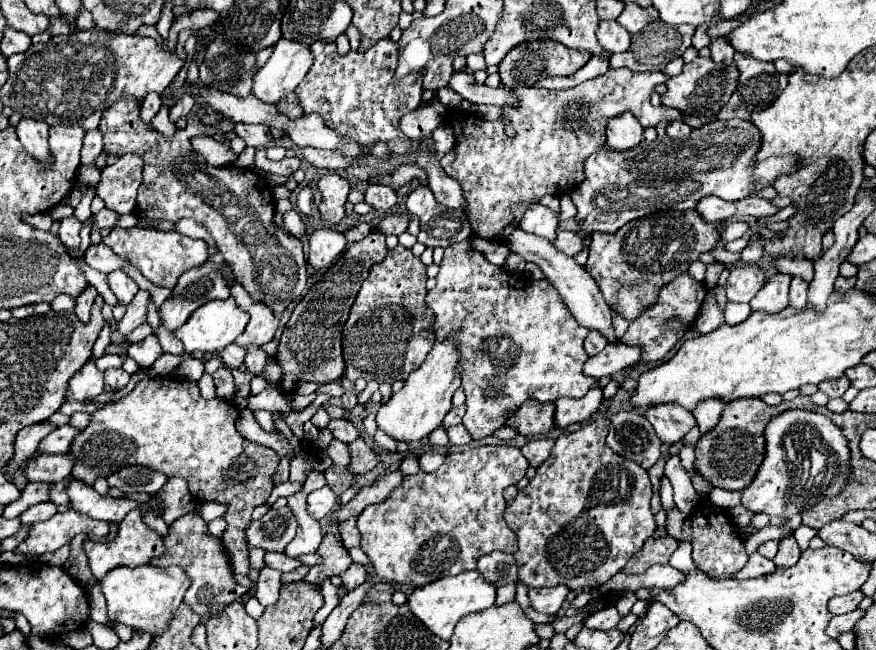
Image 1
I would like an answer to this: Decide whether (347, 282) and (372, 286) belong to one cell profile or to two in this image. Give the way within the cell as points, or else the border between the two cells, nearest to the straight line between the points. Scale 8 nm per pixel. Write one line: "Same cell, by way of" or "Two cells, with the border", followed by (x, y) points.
Two cells, with the border (346, 322), (363, 281), (369, 276), (369, 271), (378, 262), (383, 261), (387, 256), (388, 250)

